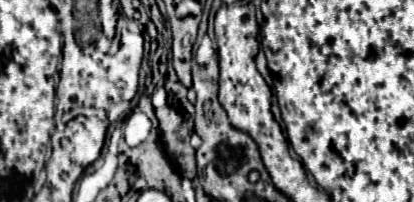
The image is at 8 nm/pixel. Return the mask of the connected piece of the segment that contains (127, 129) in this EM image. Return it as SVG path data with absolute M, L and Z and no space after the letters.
M136 108L124 123L124 140L130 147L136 147L146 140L151 129L149 118Z

